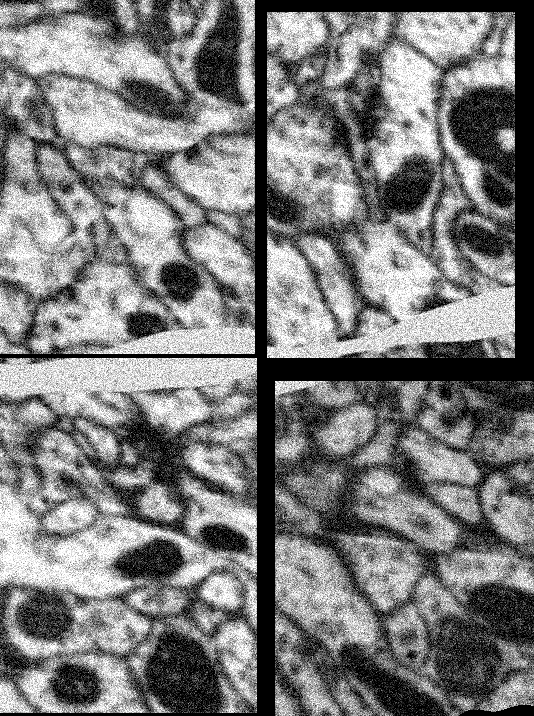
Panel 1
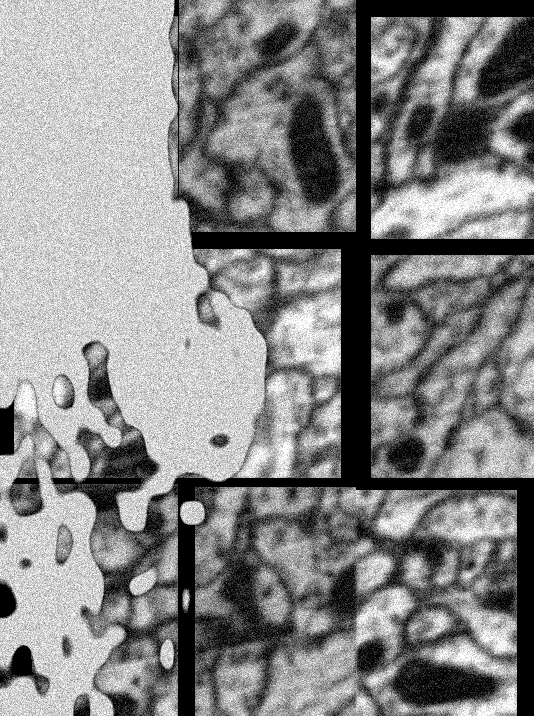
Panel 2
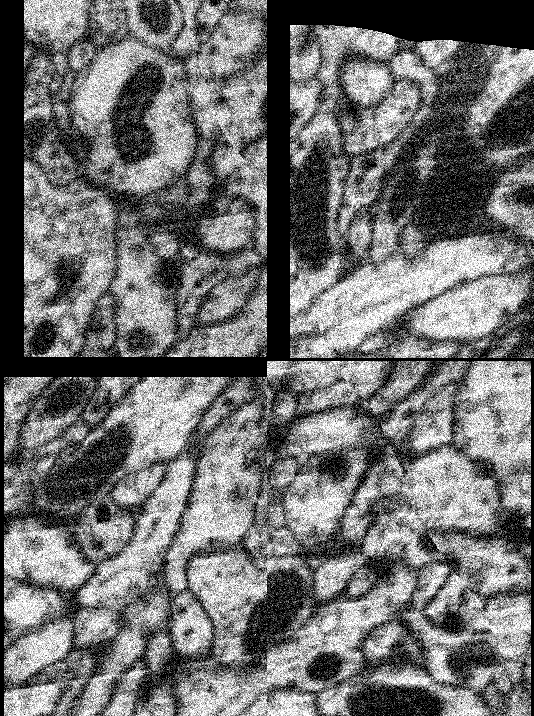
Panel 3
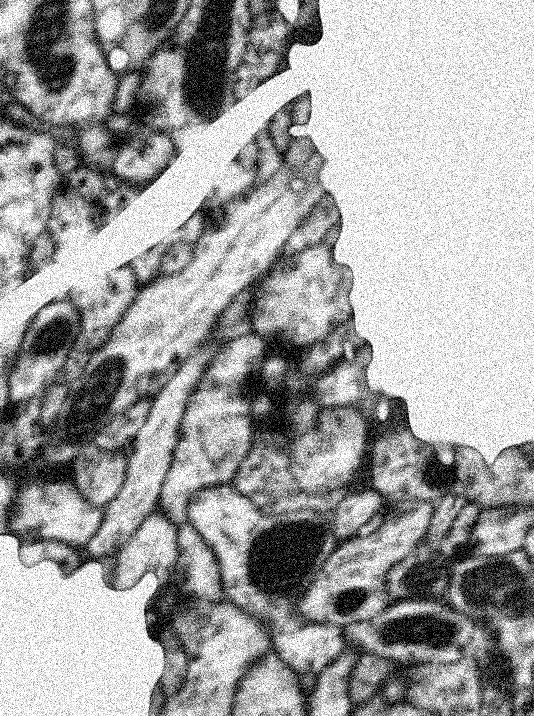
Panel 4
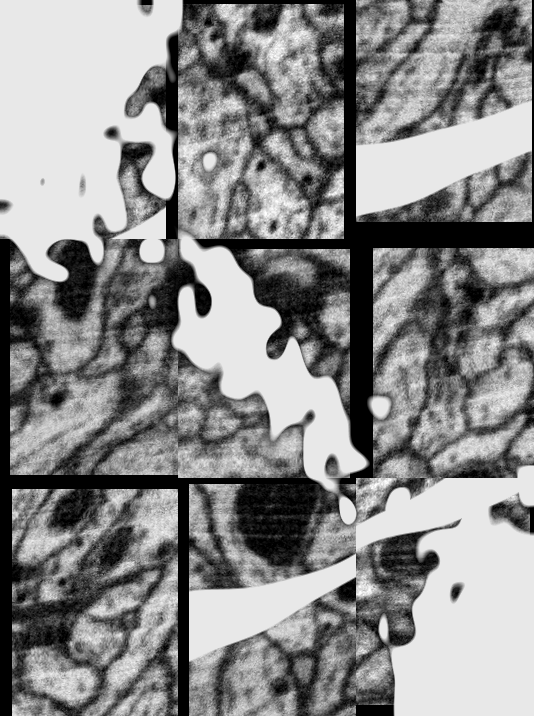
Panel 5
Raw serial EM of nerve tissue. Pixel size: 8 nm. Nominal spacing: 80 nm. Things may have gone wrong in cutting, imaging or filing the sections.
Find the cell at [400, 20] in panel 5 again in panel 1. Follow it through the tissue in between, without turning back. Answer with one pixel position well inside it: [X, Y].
[514, 517]

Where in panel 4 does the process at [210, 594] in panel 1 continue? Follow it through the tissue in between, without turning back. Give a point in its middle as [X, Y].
[267, 561]

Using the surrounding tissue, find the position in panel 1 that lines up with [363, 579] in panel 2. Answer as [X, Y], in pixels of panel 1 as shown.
[207, 459]

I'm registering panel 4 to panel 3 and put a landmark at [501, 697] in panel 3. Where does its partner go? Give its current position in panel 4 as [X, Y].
[516, 613]

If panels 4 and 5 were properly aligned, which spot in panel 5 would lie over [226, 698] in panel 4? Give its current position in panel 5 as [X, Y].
[219, 694]

